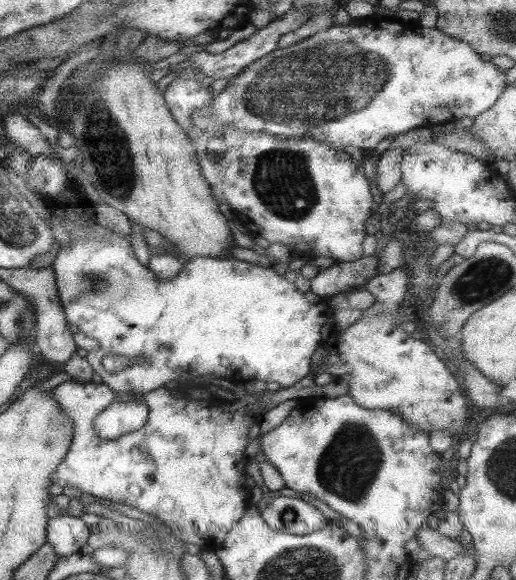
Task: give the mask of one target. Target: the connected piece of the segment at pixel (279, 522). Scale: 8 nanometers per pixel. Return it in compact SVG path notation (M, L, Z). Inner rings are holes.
M286 496L272 498L262 506L261 517L274 530L300 536L321 529L328 521L312 504Z

